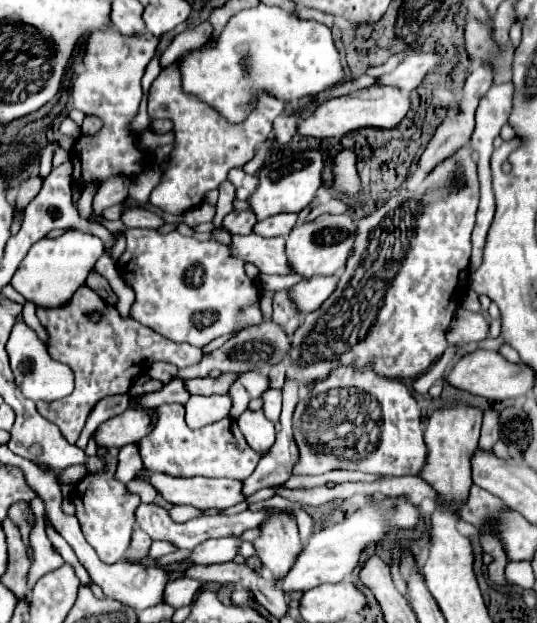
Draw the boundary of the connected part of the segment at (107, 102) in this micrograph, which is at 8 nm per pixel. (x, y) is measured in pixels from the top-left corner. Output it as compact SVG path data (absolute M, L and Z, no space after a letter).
M102 26L88 34L86 52L84 52L84 72L76 76L72 84L72 100L74 108L84 114L94 114L104 122L104 128L90 138L80 138L72 150L74 164L74 180L84 186L90 182L102 182L114 174L130 174L140 162L140 144L138 138L132 136L126 126L136 116L142 86L140 80L148 62L154 58L160 38L150 34L148 30L142 34L120 34L114 26Z

